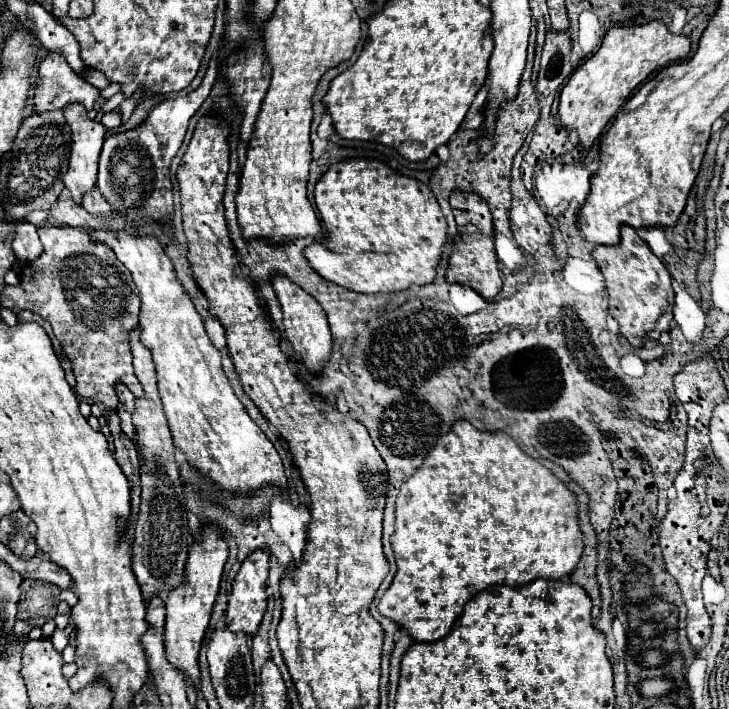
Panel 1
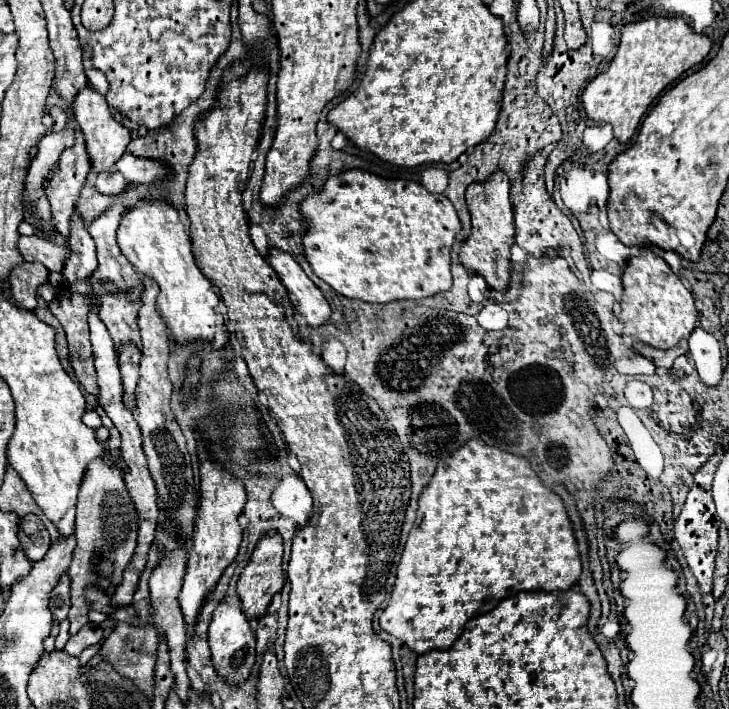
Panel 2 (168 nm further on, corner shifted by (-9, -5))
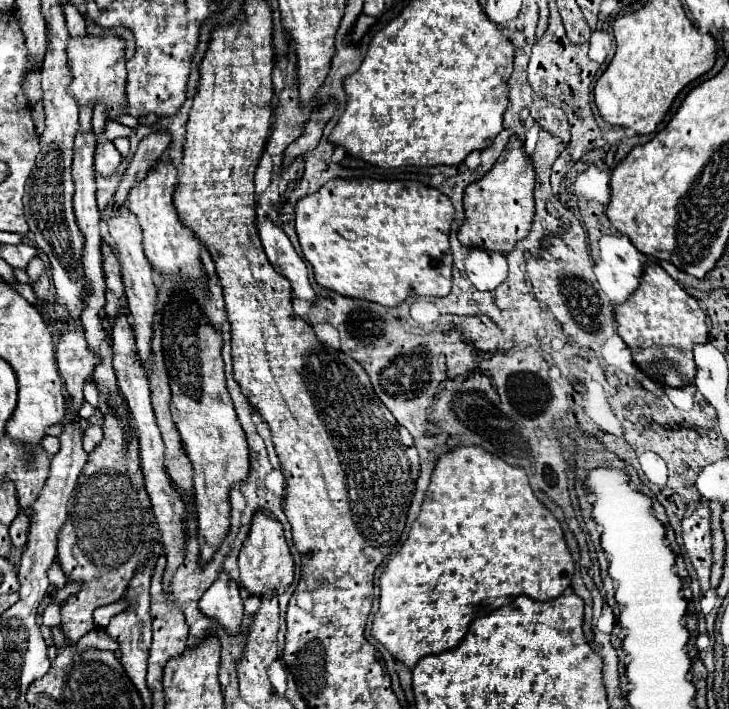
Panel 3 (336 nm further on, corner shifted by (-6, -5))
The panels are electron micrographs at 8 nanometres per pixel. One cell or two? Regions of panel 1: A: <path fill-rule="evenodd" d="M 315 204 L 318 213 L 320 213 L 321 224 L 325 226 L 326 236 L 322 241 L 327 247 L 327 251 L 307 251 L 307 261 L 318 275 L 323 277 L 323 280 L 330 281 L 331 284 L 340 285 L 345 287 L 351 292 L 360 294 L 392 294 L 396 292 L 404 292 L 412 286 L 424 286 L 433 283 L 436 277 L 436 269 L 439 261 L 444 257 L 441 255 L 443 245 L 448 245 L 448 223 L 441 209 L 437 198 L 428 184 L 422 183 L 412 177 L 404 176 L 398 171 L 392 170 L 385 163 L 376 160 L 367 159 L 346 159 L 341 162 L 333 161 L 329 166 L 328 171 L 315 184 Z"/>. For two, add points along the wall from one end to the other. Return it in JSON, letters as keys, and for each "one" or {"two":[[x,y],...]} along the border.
{"A":"one"}

